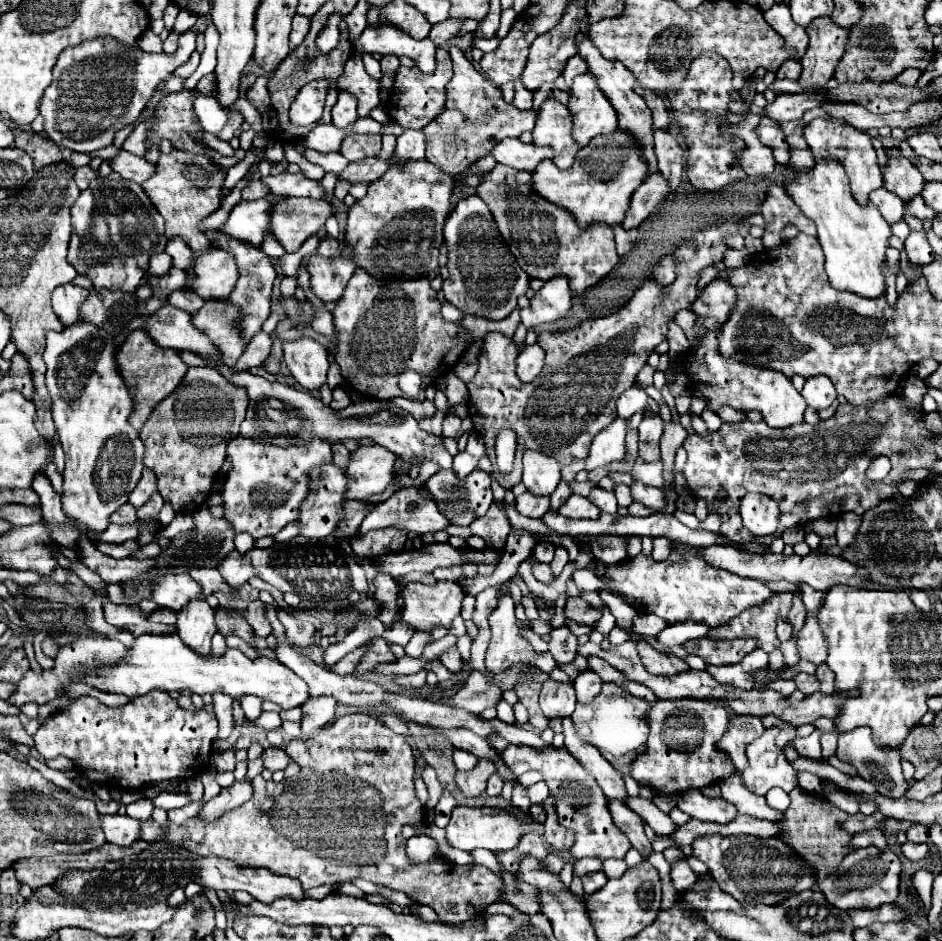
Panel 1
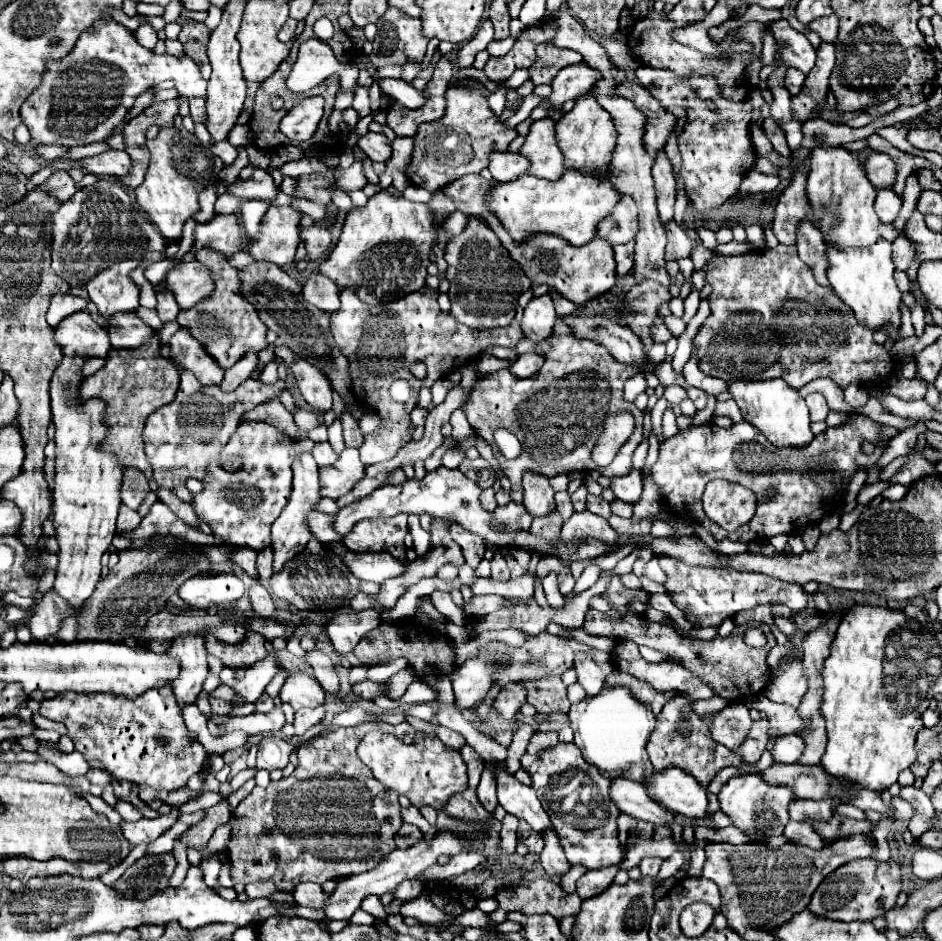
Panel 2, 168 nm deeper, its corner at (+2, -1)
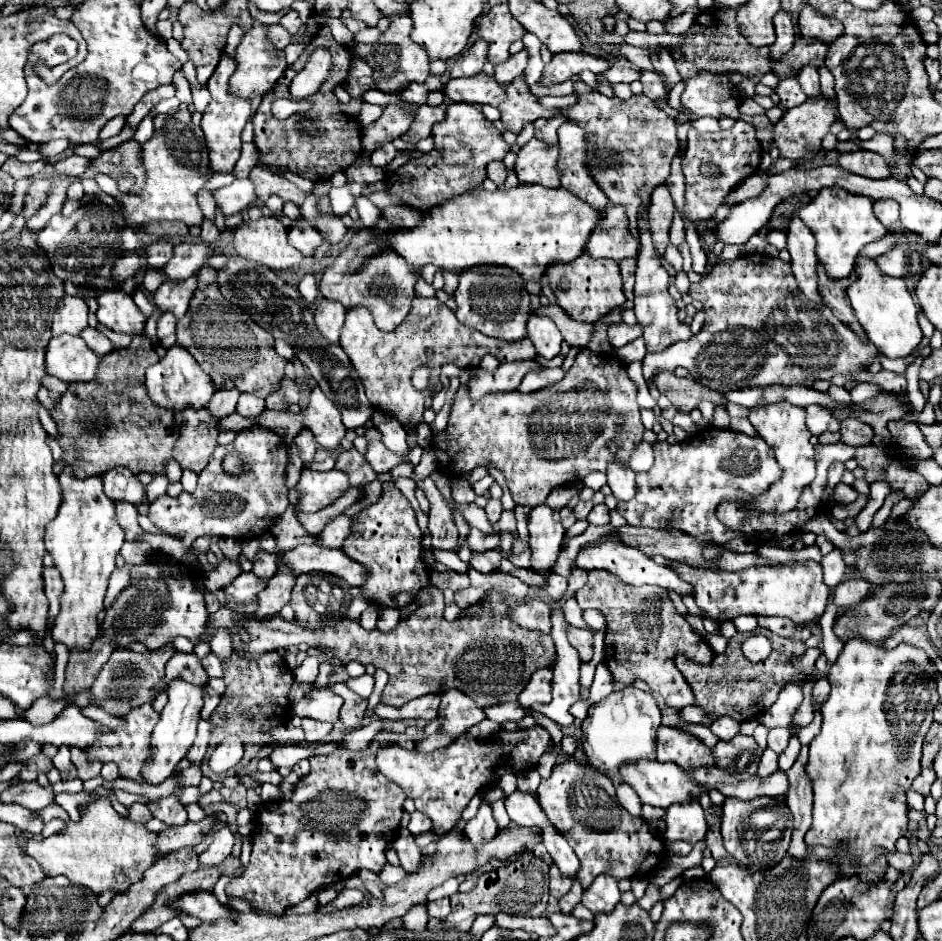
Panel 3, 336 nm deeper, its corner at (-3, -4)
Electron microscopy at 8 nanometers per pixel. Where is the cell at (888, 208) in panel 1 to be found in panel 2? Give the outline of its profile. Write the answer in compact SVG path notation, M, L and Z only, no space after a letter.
M879 190L875 200L875 212L883 224L891 224L901 208L901 198L893 190Z

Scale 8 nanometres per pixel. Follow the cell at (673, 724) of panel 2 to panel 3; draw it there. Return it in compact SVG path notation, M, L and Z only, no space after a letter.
M658 727L656 737L658 761L680 763L686 771L696 771L700 767L714 767L716 759L710 747L706 747L698 737L678 729L678 727Z

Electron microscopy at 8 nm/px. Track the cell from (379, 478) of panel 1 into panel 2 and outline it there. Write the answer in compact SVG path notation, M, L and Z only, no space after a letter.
M345 448L335 464L319 468L321 496L337 500L345 496L363 476L365 468L359 460L359 452L355 448Z

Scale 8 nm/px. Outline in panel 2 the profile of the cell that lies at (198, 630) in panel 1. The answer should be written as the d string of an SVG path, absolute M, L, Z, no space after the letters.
M179 636L173 640L167 654L175 656L181 668L179 680L171 682L175 700L179 700L179 708L185 704L195 704L199 692L203 690L203 680L209 672L203 636Z

